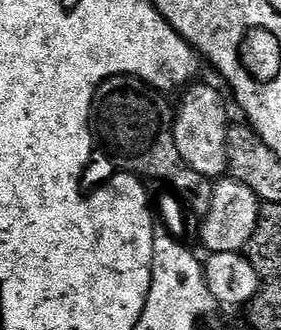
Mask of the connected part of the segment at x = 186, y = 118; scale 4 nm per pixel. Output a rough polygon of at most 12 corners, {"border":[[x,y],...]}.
{"border":[[211,85],[182,90],[173,135],[201,175],[228,172],[227,101]]}

